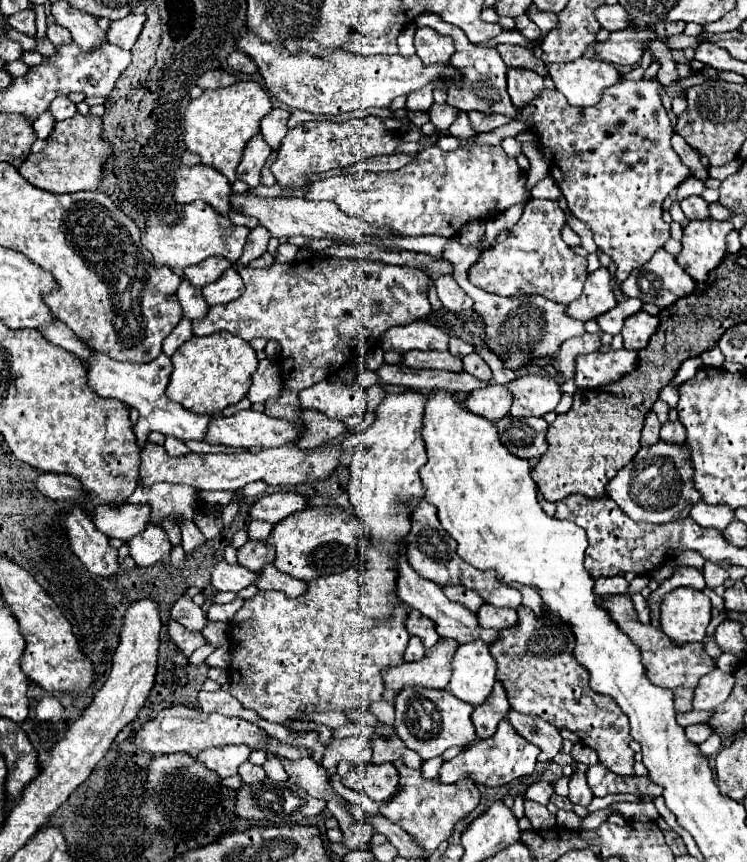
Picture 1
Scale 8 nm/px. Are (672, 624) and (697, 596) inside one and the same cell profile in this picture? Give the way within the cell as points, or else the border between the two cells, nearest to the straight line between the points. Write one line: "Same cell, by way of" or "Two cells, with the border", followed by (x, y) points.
Same cell, by way of (695, 604)

